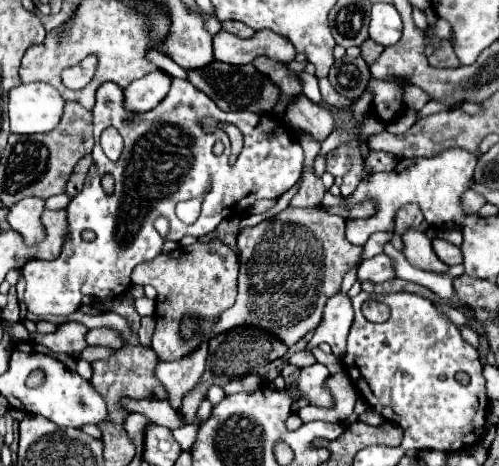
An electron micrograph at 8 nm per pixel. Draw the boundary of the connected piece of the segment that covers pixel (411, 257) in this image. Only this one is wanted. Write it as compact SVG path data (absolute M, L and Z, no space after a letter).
M406 231L402 233L404 241L404 255L410 265L432 271L432 273L448 273L448 265L442 263L436 253L432 251L432 241L422 231Z

